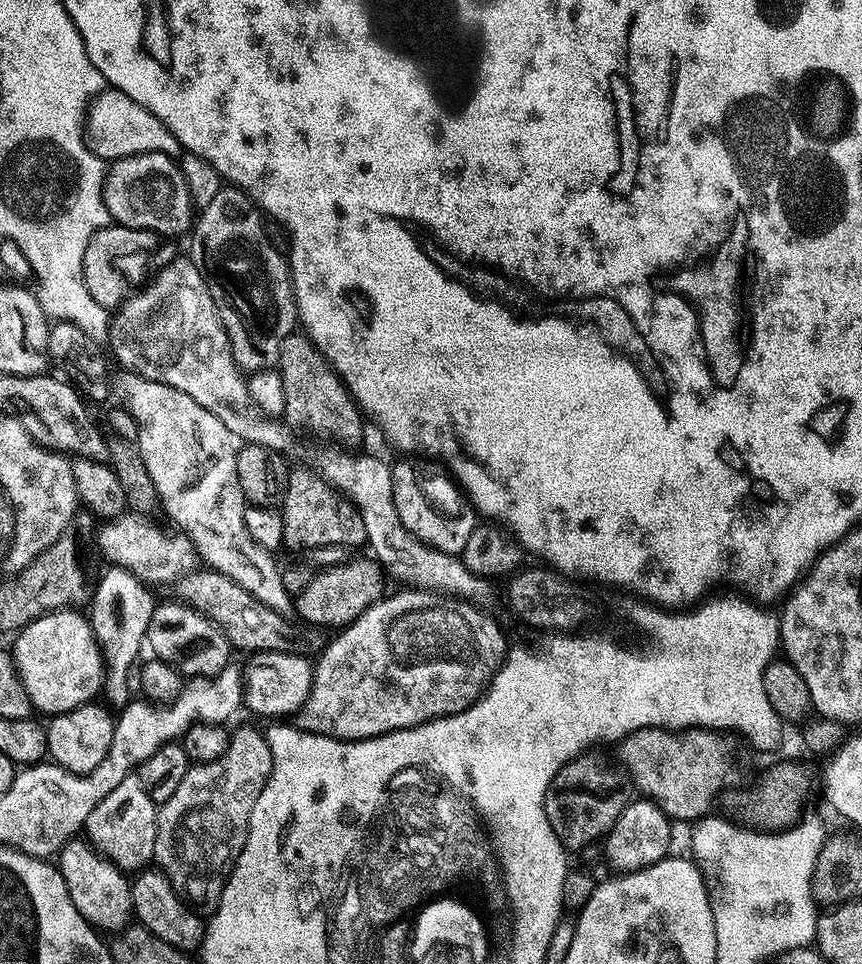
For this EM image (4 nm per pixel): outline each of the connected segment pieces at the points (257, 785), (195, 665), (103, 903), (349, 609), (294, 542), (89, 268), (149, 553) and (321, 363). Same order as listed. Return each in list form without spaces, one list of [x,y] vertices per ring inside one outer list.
[[[244,724],[232,732],[230,746],[226,746],[226,754],[222,754],[222,758],[214,758],[214,762],[205,764],[192,764],[186,778],[182,778],[178,785],[178,790],[174,790],[174,794],[170,794],[170,798],[159,805],[156,814],[158,834],[154,838],[154,862],[189,905],[197,909],[212,910],[222,898],[222,890],[238,862],[238,854],[242,854],[246,846],[250,810],[254,810],[254,802],[258,802],[258,794],[262,794],[271,773],[272,754],[267,735],[263,731],[259,732],[252,724]]]
[[[157,603],[154,618],[148,627],[147,647],[151,655],[179,669],[188,678],[216,676],[233,659],[234,649],[228,635],[208,615],[191,604]]]
[[[84,838],[69,840],[58,853],[58,867],[78,914],[82,914],[93,928],[104,934],[116,934],[129,927],[134,916],[129,877],[95,844]]]
[[[349,559],[347,563],[325,569],[313,577],[300,595],[295,597],[295,615],[303,623],[319,624],[325,630],[338,630],[357,620],[371,604],[385,595],[384,580],[384,569],[373,559]]]
[[[293,467],[288,475],[288,489],[282,505],[284,548],[313,550],[324,546],[344,546],[355,550],[359,544],[363,545],[368,535],[359,510],[315,471],[305,468]]]
[[[115,222],[109,224],[106,228],[98,229],[90,238],[90,242],[86,242],[86,254],[82,254],[82,274],[86,278],[86,290],[90,290],[90,298],[94,298],[94,302],[98,302],[98,306],[103,308],[109,310],[119,309],[130,296],[127,272],[135,266],[136,259],[143,252],[154,251],[156,243],[158,243],[158,237],[155,232],[127,228]]]
[[[126,510],[113,520],[103,521],[99,525],[101,528],[96,536],[96,544],[100,547],[101,554],[108,559],[109,565],[130,570],[149,586],[179,585],[184,576],[197,571],[201,563],[200,555],[187,533],[172,526],[163,528],[158,521],[151,520],[148,515],[149,513],[144,510]]]
[[[294,330],[289,336],[282,338],[278,371],[282,384],[286,386],[286,410],[283,419],[293,428],[305,428],[306,431],[320,436],[318,438],[327,438],[344,446],[351,445],[351,440],[356,440],[363,434],[365,417],[361,409],[311,336]]]

